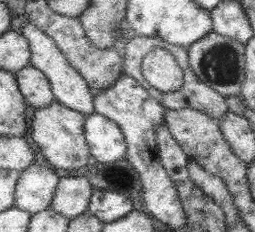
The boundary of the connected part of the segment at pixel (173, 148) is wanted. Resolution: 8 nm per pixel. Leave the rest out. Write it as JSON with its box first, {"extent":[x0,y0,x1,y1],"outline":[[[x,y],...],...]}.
{"extent":[157,125,190,183],"outline":[[[161,125],[157,133],[160,147],[160,159],[172,179],[178,183],[190,179],[188,164],[190,156],[183,150],[180,142],[171,134],[168,125]]]}

